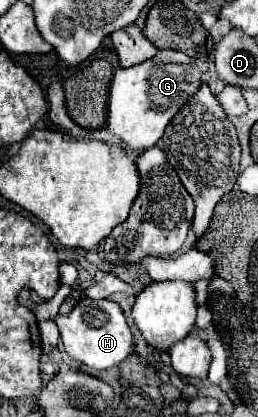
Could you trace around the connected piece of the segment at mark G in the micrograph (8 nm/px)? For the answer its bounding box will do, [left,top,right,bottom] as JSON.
[107,50,203,150]

